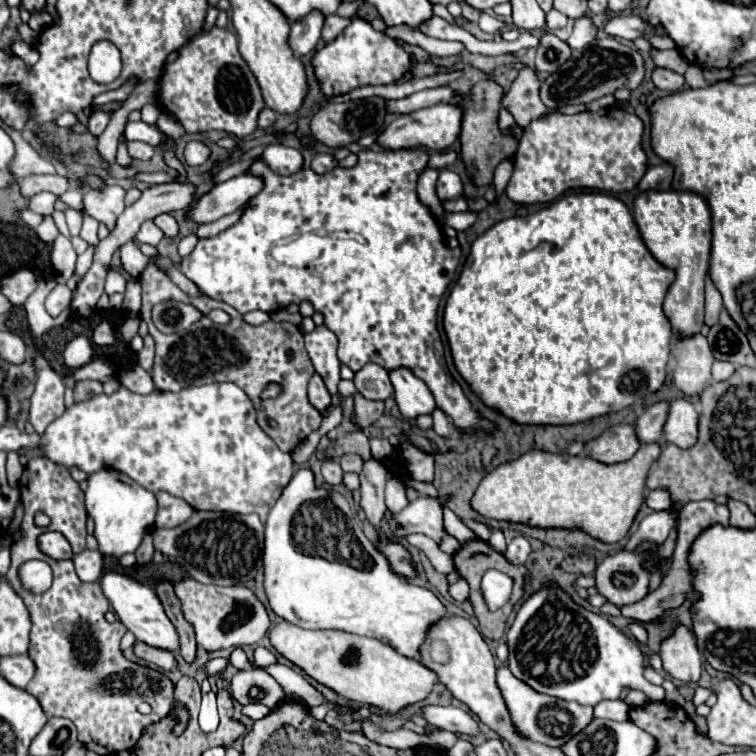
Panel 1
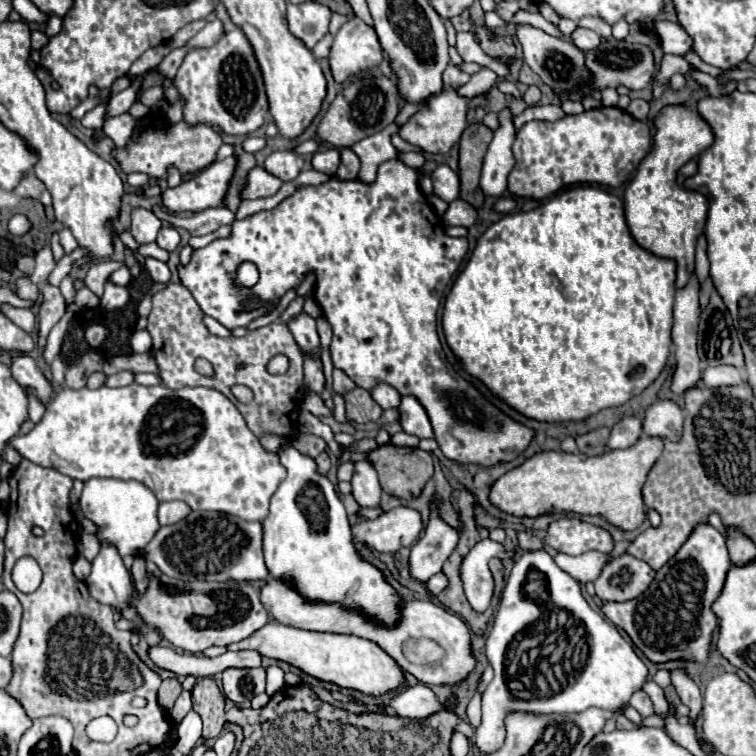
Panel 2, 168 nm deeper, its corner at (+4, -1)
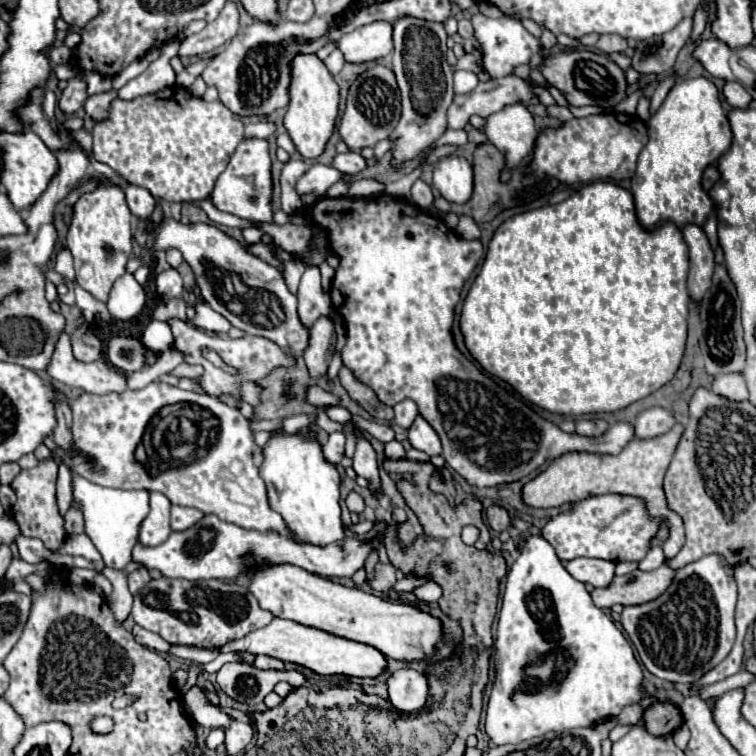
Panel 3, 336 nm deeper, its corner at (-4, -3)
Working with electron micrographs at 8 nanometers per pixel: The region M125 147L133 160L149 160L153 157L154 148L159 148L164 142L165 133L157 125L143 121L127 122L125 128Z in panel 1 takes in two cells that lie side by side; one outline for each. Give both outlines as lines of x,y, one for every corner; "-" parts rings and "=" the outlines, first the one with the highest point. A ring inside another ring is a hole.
140,120
127,122
124,136
126,141
149,143
154,149
162,145
165,133
162,133
157,125
151,125
=
126,141
125,147
133,160
149,160
153,157
154,149
149,143

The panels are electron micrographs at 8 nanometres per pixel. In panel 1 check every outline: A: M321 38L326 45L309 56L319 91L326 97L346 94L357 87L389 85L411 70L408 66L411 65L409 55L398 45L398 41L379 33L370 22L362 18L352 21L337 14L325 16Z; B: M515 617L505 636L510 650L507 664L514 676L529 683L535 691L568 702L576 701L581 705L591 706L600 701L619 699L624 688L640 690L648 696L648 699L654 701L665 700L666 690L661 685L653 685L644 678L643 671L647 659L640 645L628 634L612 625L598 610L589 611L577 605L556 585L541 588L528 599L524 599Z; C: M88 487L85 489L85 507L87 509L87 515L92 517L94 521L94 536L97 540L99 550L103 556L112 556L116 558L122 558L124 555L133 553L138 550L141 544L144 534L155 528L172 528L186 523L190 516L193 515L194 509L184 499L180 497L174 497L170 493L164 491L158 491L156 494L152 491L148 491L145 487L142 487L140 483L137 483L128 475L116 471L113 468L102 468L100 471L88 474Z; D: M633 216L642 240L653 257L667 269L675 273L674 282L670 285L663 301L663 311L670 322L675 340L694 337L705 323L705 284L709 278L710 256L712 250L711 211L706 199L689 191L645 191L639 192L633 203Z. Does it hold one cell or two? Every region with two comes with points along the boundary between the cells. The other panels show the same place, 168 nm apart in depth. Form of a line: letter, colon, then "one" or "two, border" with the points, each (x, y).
A: two, border (351, 20), (339, 34), (326, 43)
B: one
C: two, border (155, 494), (156, 511), (154, 526)
D: one

